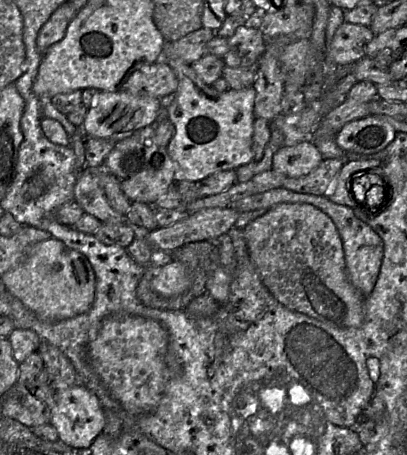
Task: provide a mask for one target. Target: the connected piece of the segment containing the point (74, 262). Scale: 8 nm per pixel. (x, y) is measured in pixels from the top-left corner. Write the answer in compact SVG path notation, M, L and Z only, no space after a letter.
M51 237L34 244L24 260L1 280L13 296L44 320L60 321L86 313L95 299L95 274L89 260Z

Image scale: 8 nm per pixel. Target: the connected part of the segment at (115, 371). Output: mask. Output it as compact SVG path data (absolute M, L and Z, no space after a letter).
M116 315L104 320L98 336L88 344L88 356L124 410L141 415L154 410L164 392L168 379L167 346L167 331L156 320Z

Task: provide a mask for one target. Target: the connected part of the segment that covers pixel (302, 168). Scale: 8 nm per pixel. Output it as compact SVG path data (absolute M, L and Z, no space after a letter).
M301 142L294 146L282 146L273 156L272 169L287 177L302 177L325 160L312 142Z

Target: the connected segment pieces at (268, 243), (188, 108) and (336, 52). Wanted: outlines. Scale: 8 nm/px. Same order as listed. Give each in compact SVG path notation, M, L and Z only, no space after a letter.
M305 203L277 204L243 232L261 281L279 303L338 327L362 325L366 298L348 278L341 237L323 211Z
M165 41L161 60L167 62L178 79L175 99L168 108L169 120L175 127L175 133L167 146L175 163L175 181L198 182L217 172L236 170L252 162L252 138L256 119L254 88L218 92L198 78L191 64L179 58L167 57L166 53Z
M344 21L328 49L328 60L335 66L355 63L366 56L366 47L375 34L369 26Z

